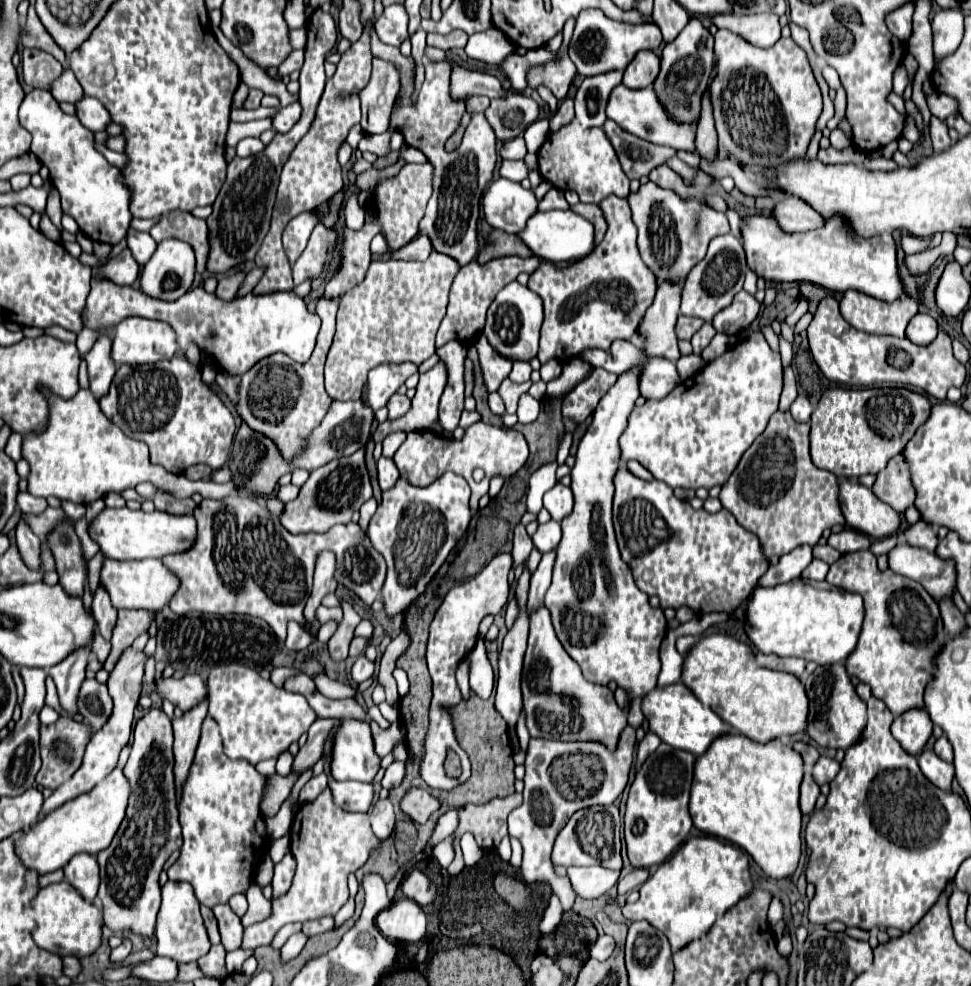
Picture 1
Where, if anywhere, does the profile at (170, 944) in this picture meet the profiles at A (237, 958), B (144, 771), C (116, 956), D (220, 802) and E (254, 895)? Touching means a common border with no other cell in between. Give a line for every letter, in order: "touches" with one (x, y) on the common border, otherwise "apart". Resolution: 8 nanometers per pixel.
A: apart
B: touches (154, 922)
C: apart
D: touches (190, 885)
E: apart

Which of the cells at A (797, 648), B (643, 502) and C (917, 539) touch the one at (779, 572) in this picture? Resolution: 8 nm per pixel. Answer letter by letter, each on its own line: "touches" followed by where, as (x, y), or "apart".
A: touches (777, 584)
B: touches (760, 576)
C: apart

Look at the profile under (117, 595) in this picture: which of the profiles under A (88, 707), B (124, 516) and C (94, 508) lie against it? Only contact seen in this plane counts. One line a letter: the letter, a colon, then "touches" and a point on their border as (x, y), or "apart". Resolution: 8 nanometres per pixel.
A: apart
B: touches (133, 559)
C: apart

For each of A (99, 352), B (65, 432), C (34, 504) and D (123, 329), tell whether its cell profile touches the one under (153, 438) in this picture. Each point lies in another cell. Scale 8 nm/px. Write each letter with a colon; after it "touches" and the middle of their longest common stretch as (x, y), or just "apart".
A: touches (110, 382)
B: touches (137, 440)
C: apart
D: touches (148, 363)

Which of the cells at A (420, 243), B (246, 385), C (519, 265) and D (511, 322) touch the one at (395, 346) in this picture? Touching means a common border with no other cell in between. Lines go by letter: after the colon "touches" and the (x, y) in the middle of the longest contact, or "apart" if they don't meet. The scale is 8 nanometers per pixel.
A: touches (410, 260)
B: touches (328, 352)
C: touches (446, 307)
D: apart

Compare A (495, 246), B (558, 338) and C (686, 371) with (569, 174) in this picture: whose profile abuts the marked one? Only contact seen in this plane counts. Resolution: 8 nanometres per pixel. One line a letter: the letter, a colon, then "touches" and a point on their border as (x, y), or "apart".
A: apart
B: touches (613, 194)
C: apart

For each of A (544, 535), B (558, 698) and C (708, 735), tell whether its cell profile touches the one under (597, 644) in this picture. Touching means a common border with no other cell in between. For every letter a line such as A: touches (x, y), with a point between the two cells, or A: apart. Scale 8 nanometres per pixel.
A: touches (561, 536)
B: touches (567, 652)
C: touches (648, 691)

